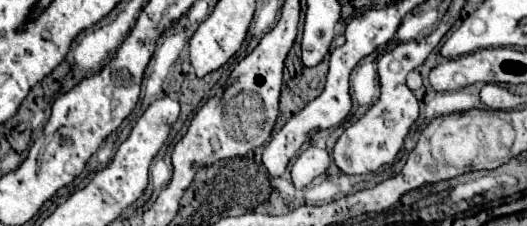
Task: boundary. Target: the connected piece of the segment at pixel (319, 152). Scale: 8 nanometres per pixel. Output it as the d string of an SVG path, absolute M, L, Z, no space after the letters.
M310 146L306 148L296 162L292 164L290 172L292 172L292 182L296 190L302 190L304 186L308 186L316 176L324 174L326 168L330 166L330 154L324 148L318 146Z

